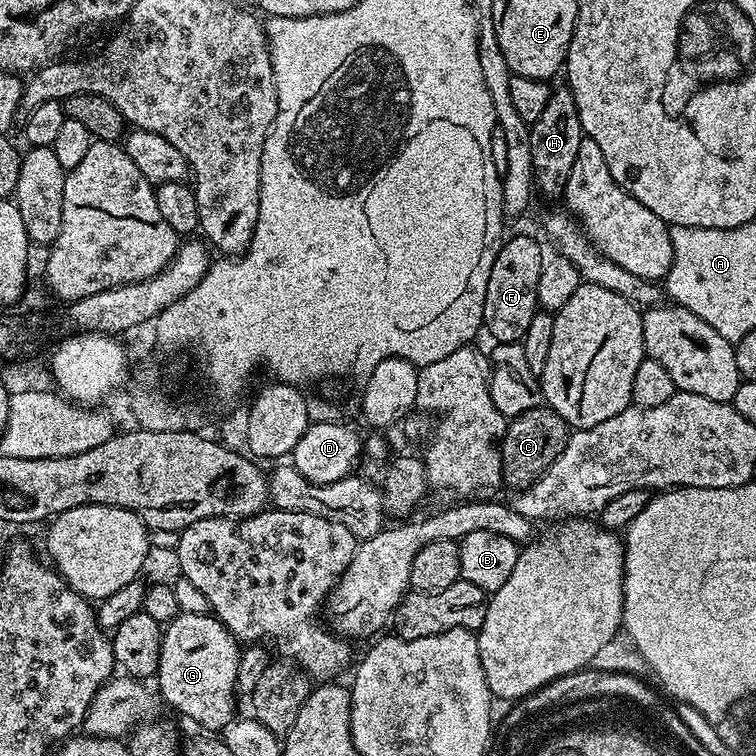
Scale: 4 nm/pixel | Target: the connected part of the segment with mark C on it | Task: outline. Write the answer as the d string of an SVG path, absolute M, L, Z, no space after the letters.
M547 406L531 408L511 417L508 420L508 428L504 431L504 437L500 440L500 480L508 483L512 490L529 488L558 458L558 454L566 450L569 435L570 429L567 422L554 409Z

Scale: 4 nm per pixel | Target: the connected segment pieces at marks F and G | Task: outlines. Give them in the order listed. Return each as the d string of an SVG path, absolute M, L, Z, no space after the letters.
M512 236L503 241L496 250L494 266L490 266L490 282L486 282L486 302L484 303L484 328L493 336L493 341L502 344L514 344L523 340L530 327L532 317L538 311L536 298L538 294L538 278L546 259L546 252L532 236Z
M180 612L163 629L160 638L160 665L156 671L155 683L160 683L160 692L170 707L181 712L188 720L197 724L196 728L209 734L220 734L225 726L237 715L236 675L242 648L235 636L231 636L227 626L211 614L190 614Z

